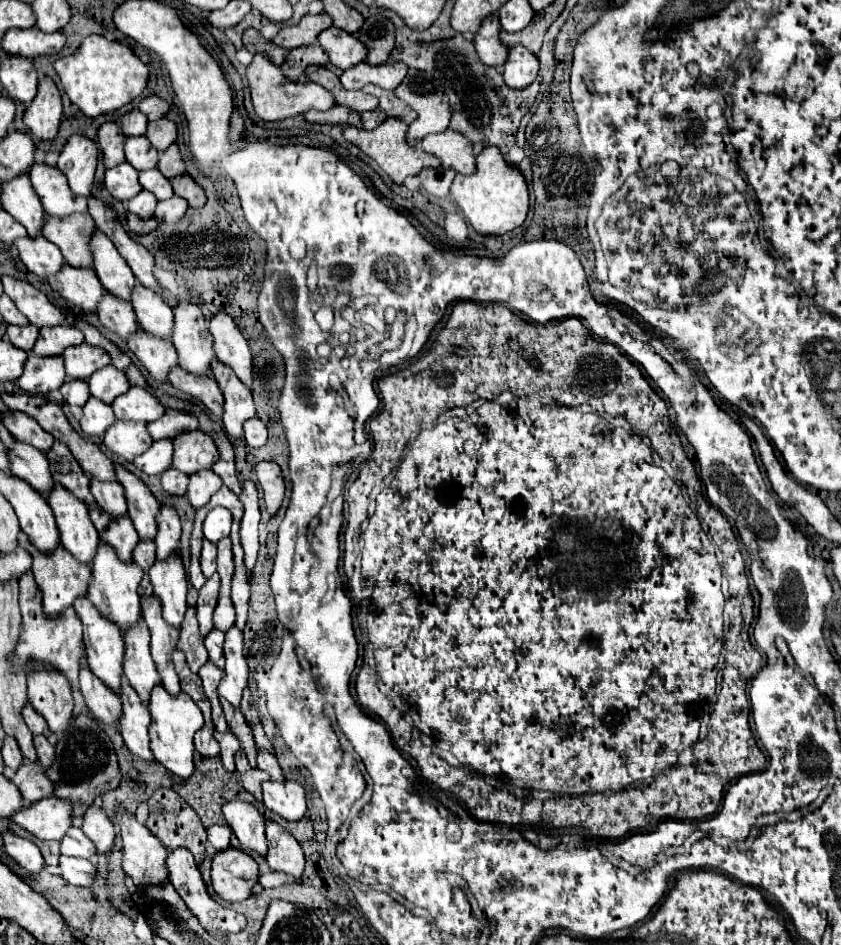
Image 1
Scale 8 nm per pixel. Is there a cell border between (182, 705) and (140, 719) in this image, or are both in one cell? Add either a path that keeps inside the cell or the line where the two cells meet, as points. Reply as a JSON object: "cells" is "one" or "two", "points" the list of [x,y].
{"cells":"two","points":[[148,706],[151,715],[151,723],[149,726],[150,749],[152,750],[155,759]]}

